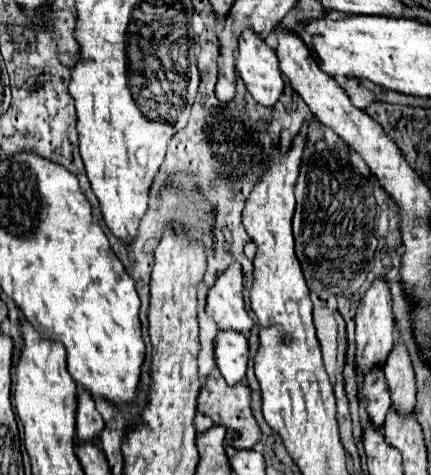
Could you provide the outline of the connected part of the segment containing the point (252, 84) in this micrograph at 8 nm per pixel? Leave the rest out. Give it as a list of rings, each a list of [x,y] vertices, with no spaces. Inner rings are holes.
[[[243,32],[237,50],[237,72],[249,94],[263,106],[275,106],[283,92],[279,60],[267,44],[253,32]]]

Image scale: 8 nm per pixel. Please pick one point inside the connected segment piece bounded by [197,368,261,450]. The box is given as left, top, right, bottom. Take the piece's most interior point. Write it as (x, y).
(228, 406)

